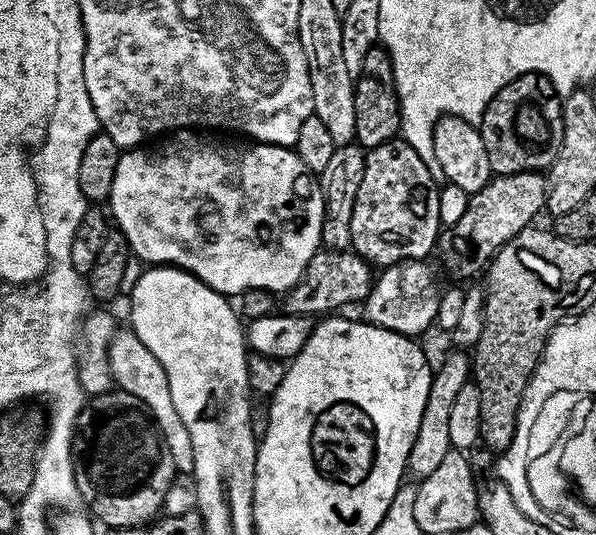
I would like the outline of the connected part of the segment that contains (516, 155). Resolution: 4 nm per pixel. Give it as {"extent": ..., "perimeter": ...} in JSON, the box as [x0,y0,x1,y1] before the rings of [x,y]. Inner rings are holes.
{"extent":[479,72,563,176],"perimeter":[[[537,72],[523,74],[498,90],[479,121],[494,176],[541,172],[553,165],[559,146],[563,146],[562,103],[552,82]]]}

